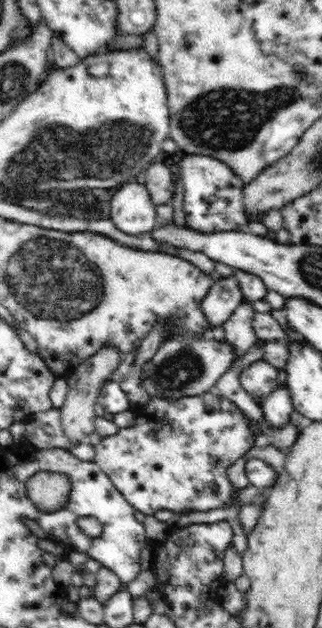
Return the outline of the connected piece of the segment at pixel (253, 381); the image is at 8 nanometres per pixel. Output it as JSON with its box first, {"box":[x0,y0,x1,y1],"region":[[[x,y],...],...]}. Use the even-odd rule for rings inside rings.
{"box":[239,359,278,404],"region":[[[266,359],[248,366],[239,374],[239,381],[245,392],[261,404],[274,389],[278,388],[278,369]]]}

